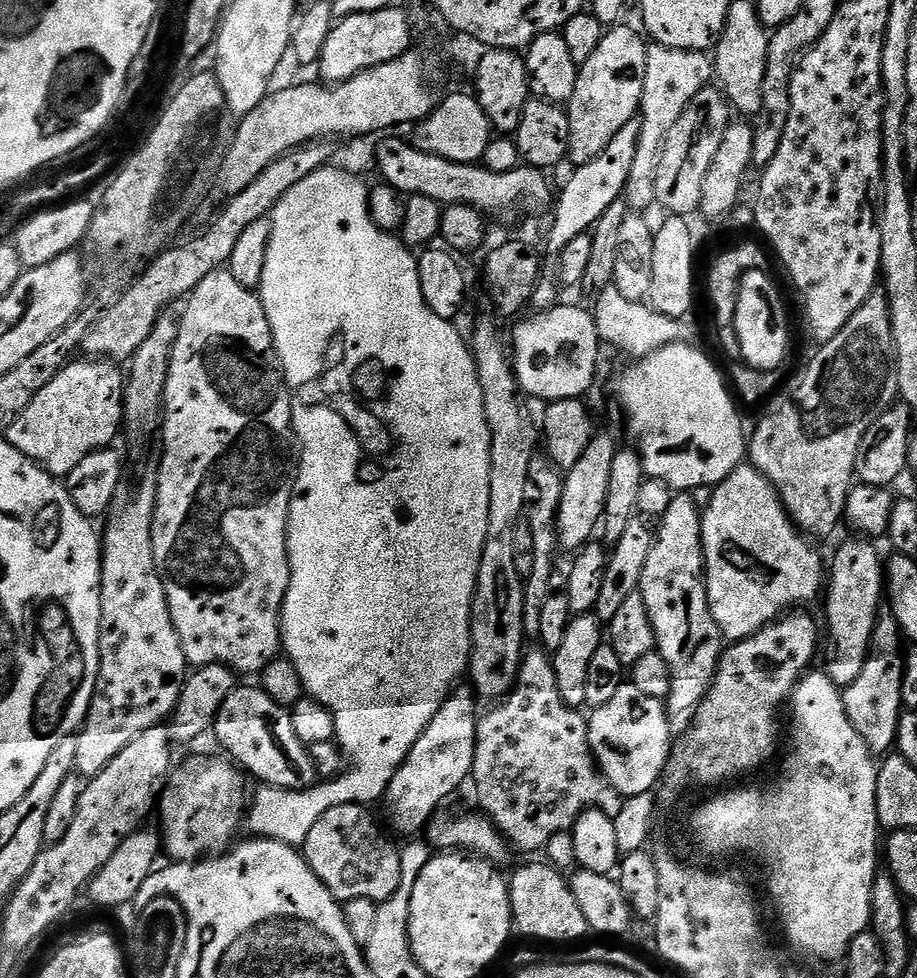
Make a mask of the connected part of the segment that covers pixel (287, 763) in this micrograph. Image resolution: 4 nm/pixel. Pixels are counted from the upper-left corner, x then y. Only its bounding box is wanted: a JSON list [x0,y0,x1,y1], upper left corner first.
[214,690,318,792]

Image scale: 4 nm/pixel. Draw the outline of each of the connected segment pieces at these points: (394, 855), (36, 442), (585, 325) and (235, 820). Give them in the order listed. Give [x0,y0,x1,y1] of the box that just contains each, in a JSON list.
[[302,804,401,904],[6,358,126,478],[510,303,602,401],[158,760,246,862]]

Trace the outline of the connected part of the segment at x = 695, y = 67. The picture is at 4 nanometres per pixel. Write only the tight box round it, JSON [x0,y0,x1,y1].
[623,42,714,209]

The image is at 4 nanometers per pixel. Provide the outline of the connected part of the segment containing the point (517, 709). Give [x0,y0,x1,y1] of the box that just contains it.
[470,650,624,853]

